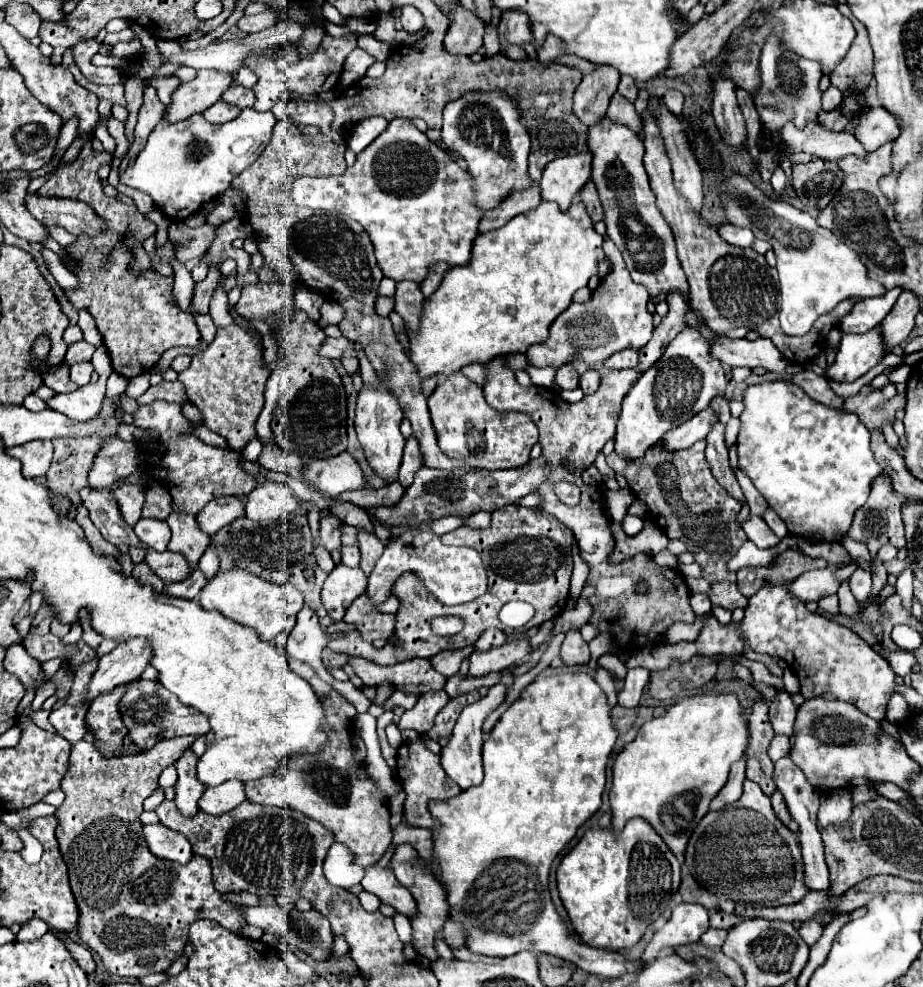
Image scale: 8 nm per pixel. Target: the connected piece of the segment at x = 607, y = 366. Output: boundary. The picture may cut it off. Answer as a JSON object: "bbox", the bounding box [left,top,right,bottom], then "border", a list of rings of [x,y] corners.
{"bbox":[604,348,638,370],"border":[[[632,348],[616,352],[604,362],[604,370],[624,370],[624,368],[636,368],[636,366],[638,366],[638,352]]]}

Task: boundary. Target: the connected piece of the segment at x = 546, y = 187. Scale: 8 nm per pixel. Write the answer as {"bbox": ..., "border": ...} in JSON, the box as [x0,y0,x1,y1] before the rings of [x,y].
{"bbox":[540,154,592,210],"border":[[[570,154],[556,158],[544,168],[540,180],[542,200],[556,202],[560,210],[568,210],[576,192],[590,180],[592,172],[592,154]]]}

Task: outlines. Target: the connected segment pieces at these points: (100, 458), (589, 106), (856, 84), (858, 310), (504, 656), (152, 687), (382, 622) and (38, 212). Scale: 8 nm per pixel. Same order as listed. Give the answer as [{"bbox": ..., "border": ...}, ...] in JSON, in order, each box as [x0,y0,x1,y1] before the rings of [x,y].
[{"bbox":[88,436,140,488],"border":[[[118,436],[102,438],[92,472],[88,472],[88,484],[94,488],[112,486],[136,470],[140,470],[140,456],[134,442],[124,442]]]},{"bbox":[574,66,620,126],"border":[[[596,66],[596,72],[582,78],[574,94],[574,114],[584,126],[596,124],[606,116],[610,98],[620,82],[620,74],[612,66]]]},{"bbox":[830,4,872,92],"border":[[[838,4],[838,10],[852,20],[856,28],[856,38],[844,56],[844,60],[836,66],[836,70],[830,74],[832,86],[836,86],[842,92],[848,92],[850,88],[856,92],[864,92],[872,82],[872,46],[868,40],[868,32],[860,20],[850,12],[848,4]]]},{"bbox":[838,288,900,334],"border":[[[894,288],[894,290],[888,290],[884,296],[856,302],[852,306],[852,312],[848,312],[848,316],[840,318],[838,328],[842,330],[842,334],[870,332],[886,318],[886,314],[892,310],[898,296],[900,296],[900,288]]]},{"bbox":[470,640,530,676],"border":[[[514,640],[506,642],[494,650],[480,652],[474,650],[470,656],[470,674],[472,676],[484,676],[490,672],[500,672],[504,668],[512,668],[520,664],[530,654],[528,640]]]},{"bbox":[120,678,210,750],"border":[[[140,678],[132,680],[126,694],[120,698],[120,714],[124,720],[124,728],[128,730],[128,738],[142,750],[152,748],[160,740],[170,740],[176,736],[200,736],[206,734],[210,728],[208,716],[204,716],[192,706],[180,704],[180,700],[176,700],[176,696],[172,696],[172,692],[168,692],[164,686]]]},{"bbox":[344,592,396,642],"border":[[[364,592],[362,596],[356,598],[356,602],[348,608],[344,622],[354,624],[356,630],[360,632],[362,640],[374,642],[376,638],[388,638],[394,634],[394,624],[396,618],[394,614],[382,614],[376,610],[368,612],[368,594]]]},{"bbox":[26,194,104,236],"border":[[[30,194],[26,196],[26,208],[42,224],[62,226],[74,236],[98,236],[104,232],[104,220],[100,220],[88,204],[78,200],[40,198],[38,194]]]}]

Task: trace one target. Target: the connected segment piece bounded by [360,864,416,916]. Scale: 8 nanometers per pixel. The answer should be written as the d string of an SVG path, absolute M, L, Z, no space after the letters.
M372 864L364 868L364 878L360 884L366 892L376 894L384 904L394 906L396 912L402 912L406 916L412 916L416 912L416 902L412 894L408 894L408 890L398 884L390 866L382 868L378 864Z

